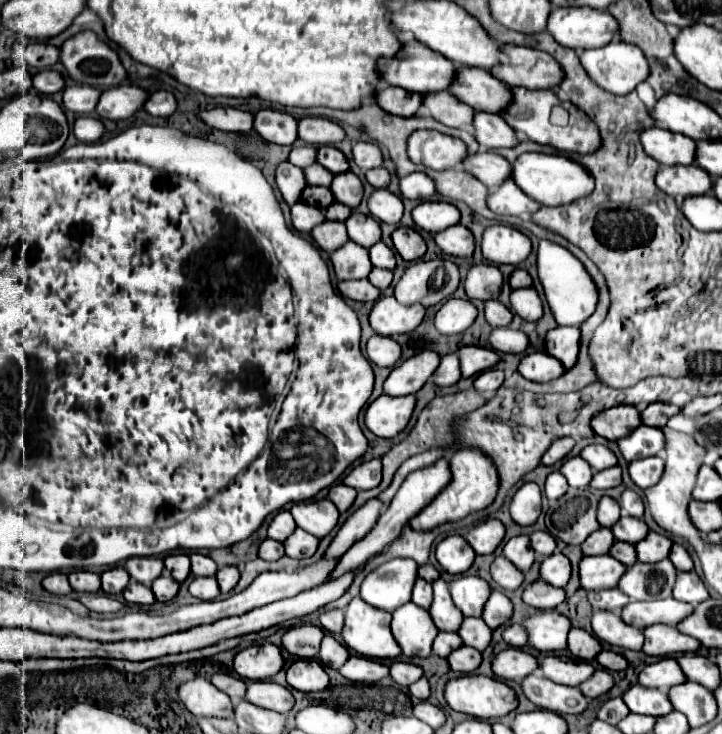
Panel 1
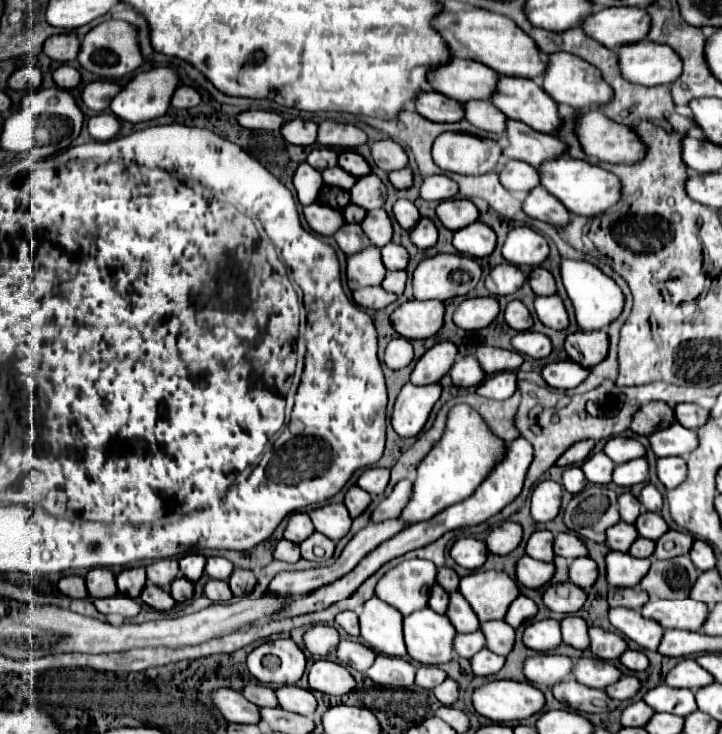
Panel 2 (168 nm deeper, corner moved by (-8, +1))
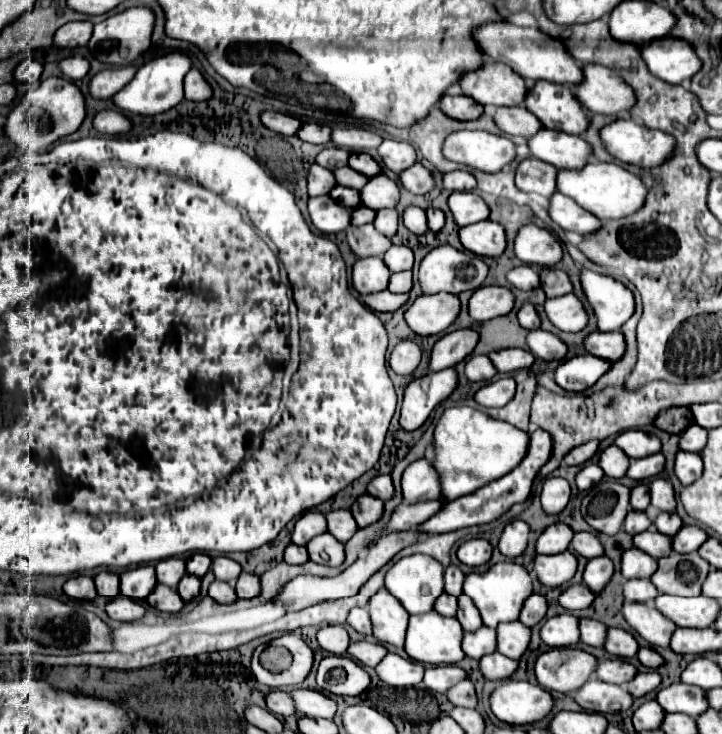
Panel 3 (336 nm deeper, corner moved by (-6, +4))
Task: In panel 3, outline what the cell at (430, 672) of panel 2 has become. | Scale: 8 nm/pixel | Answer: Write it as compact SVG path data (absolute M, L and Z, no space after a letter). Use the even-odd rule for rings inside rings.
M452 664L450 666L430 666L426 668L424 684L432 692L446 694L454 684L462 682L466 676L468 676L466 670L462 670L460 666L452 666Z

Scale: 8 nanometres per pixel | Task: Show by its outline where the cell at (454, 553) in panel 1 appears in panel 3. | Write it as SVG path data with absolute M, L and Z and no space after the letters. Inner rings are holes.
M482 538L466 540L458 548L458 558L466 566L482 566L490 560L490 556L492 556L492 544L488 540L482 540Z

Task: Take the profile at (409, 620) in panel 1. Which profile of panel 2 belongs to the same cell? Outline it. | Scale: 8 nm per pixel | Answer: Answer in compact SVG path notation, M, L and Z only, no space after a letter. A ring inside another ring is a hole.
M430 607L404 617L404 639L408 655L426 665L440 665L452 659L452 639L456 629L446 615L438 615Z

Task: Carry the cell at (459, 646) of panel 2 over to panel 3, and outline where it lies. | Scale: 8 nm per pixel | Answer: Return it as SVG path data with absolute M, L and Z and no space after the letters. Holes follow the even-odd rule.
M482 626L476 632L466 632L462 640L462 650L466 652L466 656L474 660L480 660L482 656L496 652L496 630Z

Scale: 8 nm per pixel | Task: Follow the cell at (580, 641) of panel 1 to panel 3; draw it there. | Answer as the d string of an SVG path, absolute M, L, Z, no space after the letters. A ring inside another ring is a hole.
M610 628L610 630L608 630L608 638L606 638L604 648L606 648L610 654L620 656L620 658L632 658L632 656L636 656L638 650L640 650L636 638L634 638L630 632L622 630L622 628Z

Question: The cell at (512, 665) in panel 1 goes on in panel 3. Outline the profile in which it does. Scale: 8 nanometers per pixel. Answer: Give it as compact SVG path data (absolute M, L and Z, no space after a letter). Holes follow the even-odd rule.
M552 648L536 660L536 678L546 690L576 694L596 666L598 658L580 648Z

